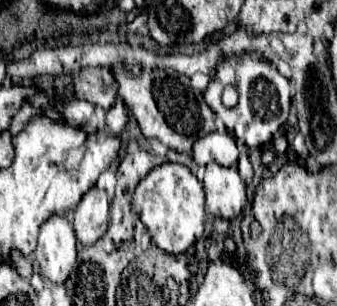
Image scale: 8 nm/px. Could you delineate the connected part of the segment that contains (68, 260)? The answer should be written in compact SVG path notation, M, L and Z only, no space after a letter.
M52 216L40 228L34 254L42 274L50 282L64 284L70 273L78 268L76 242L74 228L64 216Z

